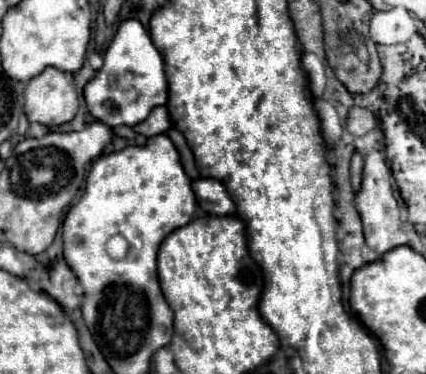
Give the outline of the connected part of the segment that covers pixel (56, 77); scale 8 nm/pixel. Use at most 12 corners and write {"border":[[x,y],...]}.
{"border":[[47,67],[25,87],[31,123],[77,113],[71,77]]}

